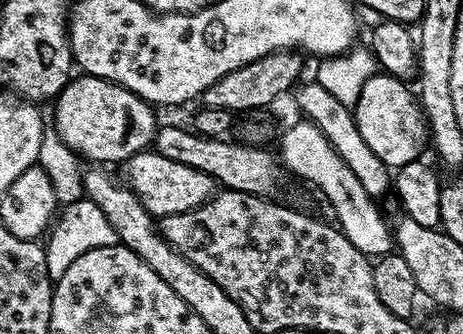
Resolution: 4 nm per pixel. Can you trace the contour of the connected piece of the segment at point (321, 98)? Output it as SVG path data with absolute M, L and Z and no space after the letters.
M316 82L304 84L302 83L296 89L296 92L298 91L297 104L301 107L300 115L304 119L310 120L315 126L319 126L319 130L323 130L327 142L331 142L331 146L337 151L339 158L343 158L343 162L347 162L347 167L355 173L355 178L359 178L359 183L363 185L363 190L367 190L369 196L382 198L381 196L387 195L388 192L390 195L391 169L364 142L363 135L359 132L359 126L356 125L354 109L348 104L339 102L339 98L332 96L328 90L323 90L321 84Z

